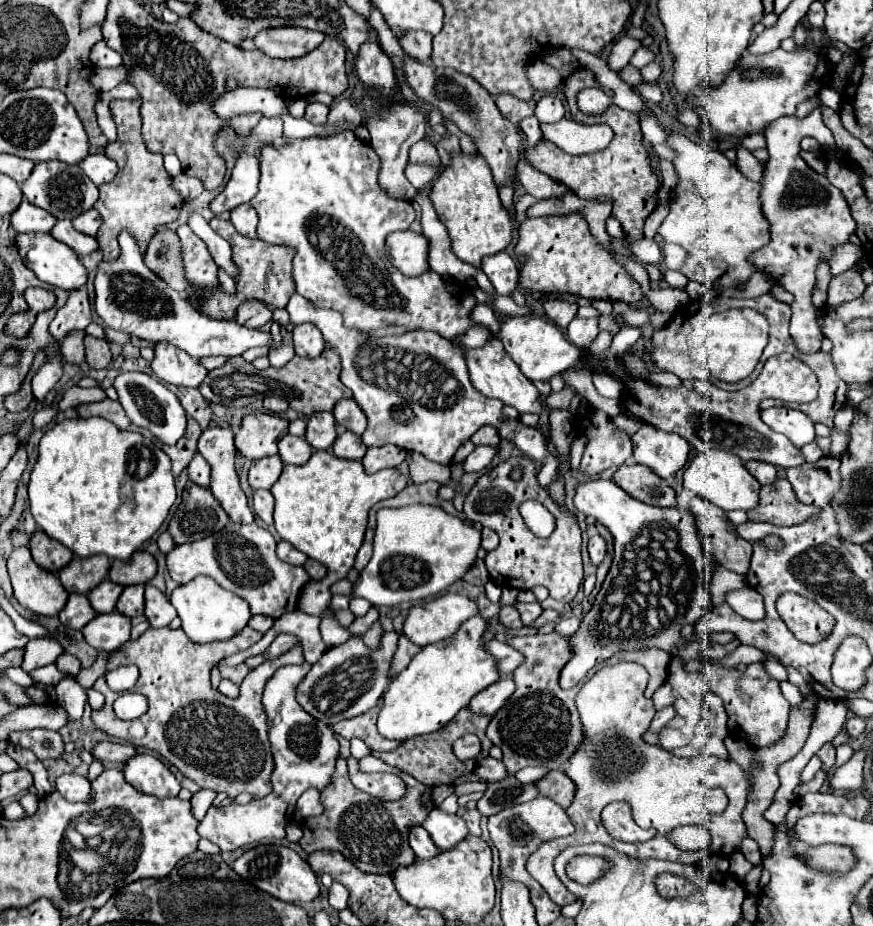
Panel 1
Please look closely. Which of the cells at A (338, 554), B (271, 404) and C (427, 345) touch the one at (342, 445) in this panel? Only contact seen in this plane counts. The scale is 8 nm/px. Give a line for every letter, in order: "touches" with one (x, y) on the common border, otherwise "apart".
A: touches (344, 458)
B: apart
C: touches (363, 442)

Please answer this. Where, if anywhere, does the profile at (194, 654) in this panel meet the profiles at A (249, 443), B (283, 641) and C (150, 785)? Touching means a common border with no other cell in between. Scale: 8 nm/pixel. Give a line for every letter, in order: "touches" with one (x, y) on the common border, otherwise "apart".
A: apart
B: touches (283, 652)
C: touches (161, 758)

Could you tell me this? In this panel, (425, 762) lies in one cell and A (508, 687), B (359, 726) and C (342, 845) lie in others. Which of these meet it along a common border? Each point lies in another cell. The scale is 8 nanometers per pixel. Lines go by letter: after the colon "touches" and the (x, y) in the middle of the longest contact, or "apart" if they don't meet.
A: touches (477, 712)
B: touches (384, 751)
C: touches (402, 771)

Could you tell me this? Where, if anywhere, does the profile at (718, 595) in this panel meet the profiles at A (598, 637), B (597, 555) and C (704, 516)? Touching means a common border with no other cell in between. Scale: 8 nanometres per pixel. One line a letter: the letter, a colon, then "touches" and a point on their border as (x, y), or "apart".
A: touches (708, 587)
B: apart
C: touches (729, 570)

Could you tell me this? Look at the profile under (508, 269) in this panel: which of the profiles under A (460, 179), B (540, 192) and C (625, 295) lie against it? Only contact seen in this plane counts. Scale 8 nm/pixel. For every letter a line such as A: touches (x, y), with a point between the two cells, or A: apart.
A: touches (490, 254)
B: apart
C: touches (519, 276)

